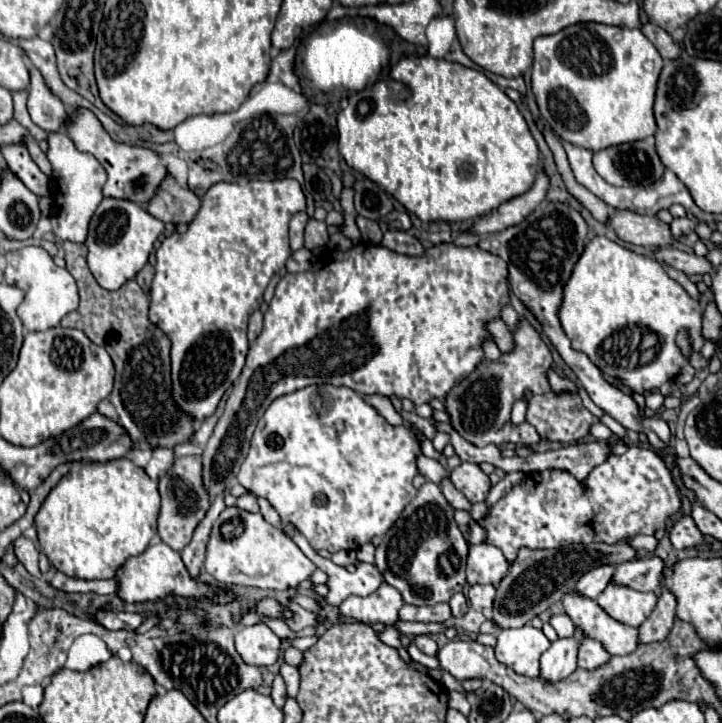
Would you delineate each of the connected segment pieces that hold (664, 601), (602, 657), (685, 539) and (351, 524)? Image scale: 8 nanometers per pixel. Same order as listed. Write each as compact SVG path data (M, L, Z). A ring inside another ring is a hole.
M663 589L653 613L639 627L639 643L665 641L675 619L677 619L677 599L669 589Z
M589 637L581 643L579 651L581 651L581 669L587 669L587 671L597 669L611 659L609 651L599 641L589 639Z
M681 517L669 527L669 539L675 549L685 549L685 547L695 547L703 543L703 535L693 523L691 517Z
M311 385L277 397L267 407L251 437L251 447L237 473L237 481L255 497L265 497L277 509L283 523L291 523L305 535L315 551L355 551L371 543L375 535L385 535L401 515L401 509L417 495L411 483L417 475L417 453L419 441L413 429L409 425L389 425L353 389Z

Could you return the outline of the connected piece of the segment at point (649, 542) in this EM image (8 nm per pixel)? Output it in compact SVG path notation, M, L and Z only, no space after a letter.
M647 535L629 537L625 543L631 545L631 547L635 547L635 549L639 549L639 551L649 551L649 553L655 551L655 547L657 547L657 539L655 537L647 537Z

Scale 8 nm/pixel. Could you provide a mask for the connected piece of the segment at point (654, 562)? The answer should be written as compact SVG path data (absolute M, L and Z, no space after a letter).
M651 553L647 557L639 557L617 565L617 573L613 575L613 581L637 591L657 593L663 587L663 569L665 569L665 561L659 555Z

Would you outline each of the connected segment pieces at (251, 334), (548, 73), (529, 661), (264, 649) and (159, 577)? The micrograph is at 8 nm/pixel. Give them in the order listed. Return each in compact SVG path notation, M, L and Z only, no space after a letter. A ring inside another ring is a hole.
M253 311L251 317L249 317L249 327L247 327L249 341L253 341L257 337L257 333L261 333L261 325L263 325L263 313L261 311Z
M577 23L553 35L537 37L535 61L531 75L531 91L535 83L535 99L541 117L563 139L589 151L601 151L613 145L639 141L655 135L657 123L653 117L653 103L663 59L655 45L643 35L641 29L621 29L601 23Z
M523 625L519 629L501 629L497 633L495 657L521 675L537 677L539 657L549 649L549 645L551 641L543 635L543 631L531 625Z
M267 625L243 627L235 635L237 653L247 665L269 667L281 655L281 639Z
M155 543L149 545L141 555L131 557L117 573L117 579L121 581L119 587L119 597L125 599L127 603L141 603L141 601L157 601L161 597L165 597L167 593L173 595L181 595L181 597L205 597L205 595L213 595L219 603L227 603L231 601L231 593L223 593L217 591L209 585L203 585L195 579L189 577L181 555L177 551L173 551L169 545L165 543Z

